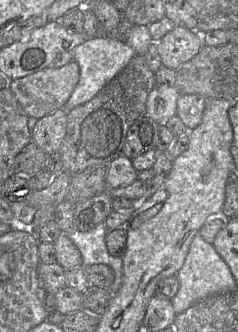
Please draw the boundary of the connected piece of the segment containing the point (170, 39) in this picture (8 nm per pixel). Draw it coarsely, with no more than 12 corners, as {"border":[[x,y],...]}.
{"border":[[175,25],[158,41],[174,70],[197,55],[202,35]]}

